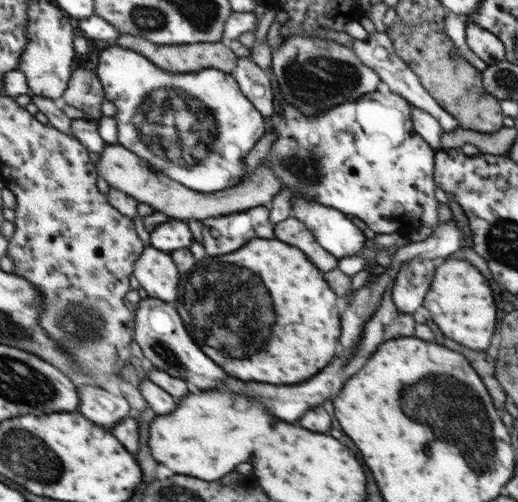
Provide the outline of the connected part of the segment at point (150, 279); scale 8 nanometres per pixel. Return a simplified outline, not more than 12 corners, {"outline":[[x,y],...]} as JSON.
{"outline":[[146,247],[134,276],[146,296],[172,304],[176,262]]}

